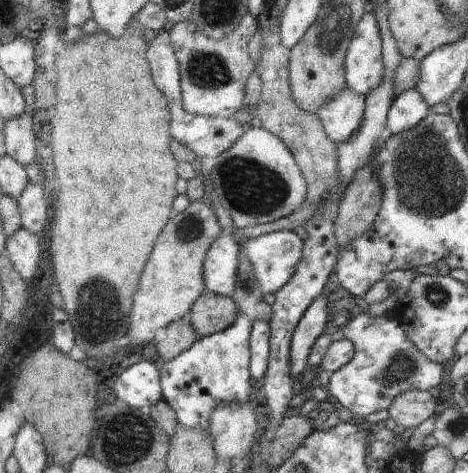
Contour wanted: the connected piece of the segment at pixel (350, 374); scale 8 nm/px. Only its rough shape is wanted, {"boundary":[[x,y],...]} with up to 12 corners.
{"boundary":[[361,310],[353,359],[328,393],[361,418],[409,390],[436,394],[444,366],[404,327]]}

